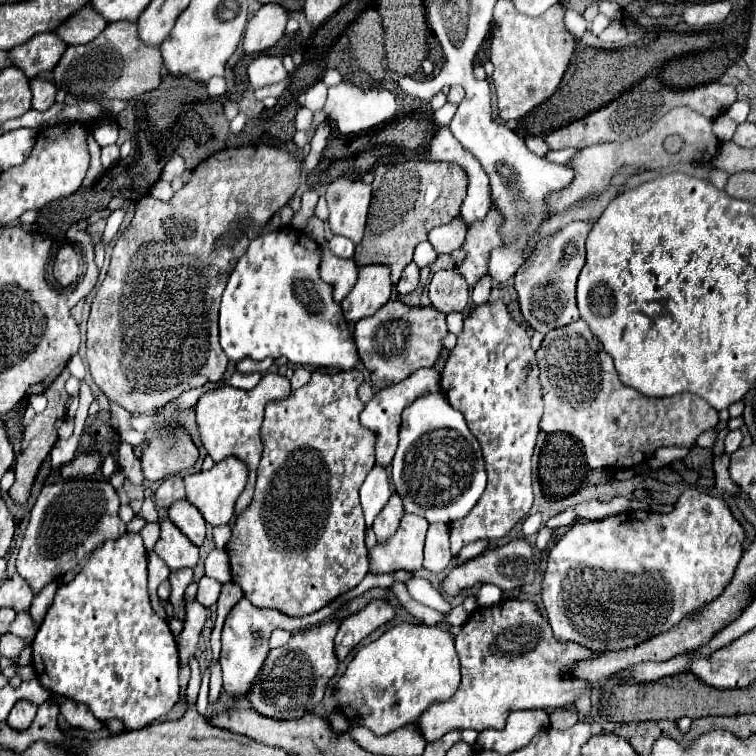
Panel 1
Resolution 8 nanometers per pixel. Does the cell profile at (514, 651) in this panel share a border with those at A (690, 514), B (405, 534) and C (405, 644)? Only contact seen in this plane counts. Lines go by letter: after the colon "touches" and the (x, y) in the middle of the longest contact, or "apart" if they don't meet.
A: touches (567, 641)
B: apart
C: touches (456, 688)

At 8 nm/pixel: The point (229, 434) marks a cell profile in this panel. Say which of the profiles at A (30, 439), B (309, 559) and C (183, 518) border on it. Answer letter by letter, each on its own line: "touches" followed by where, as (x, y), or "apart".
A: apart
B: touches (260, 450)
C: apart

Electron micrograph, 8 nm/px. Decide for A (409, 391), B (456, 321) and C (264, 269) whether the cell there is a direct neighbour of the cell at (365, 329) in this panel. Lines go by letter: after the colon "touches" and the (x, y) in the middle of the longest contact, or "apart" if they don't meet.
A: touches (403, 379)
B: touches (446, 324)
C: touches (356, 346)

